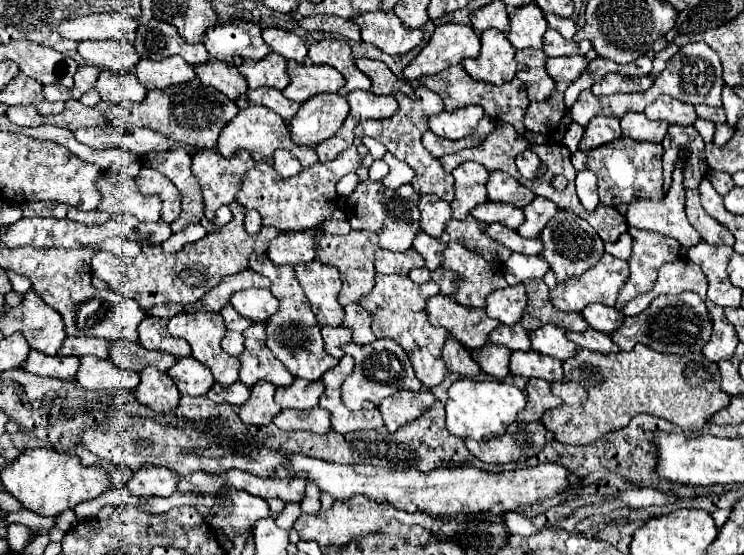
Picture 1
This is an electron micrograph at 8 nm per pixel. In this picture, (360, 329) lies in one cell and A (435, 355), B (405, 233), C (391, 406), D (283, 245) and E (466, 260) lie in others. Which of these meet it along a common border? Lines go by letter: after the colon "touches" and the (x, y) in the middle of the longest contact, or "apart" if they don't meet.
A: touches (372, 316)
B: apart
C: apart
D: apart
E: apart

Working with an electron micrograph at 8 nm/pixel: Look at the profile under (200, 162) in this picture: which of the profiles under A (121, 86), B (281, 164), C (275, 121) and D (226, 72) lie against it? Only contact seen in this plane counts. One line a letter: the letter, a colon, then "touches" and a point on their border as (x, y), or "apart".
A: apart
B: apart
C: touches (235, 152)
D: apart

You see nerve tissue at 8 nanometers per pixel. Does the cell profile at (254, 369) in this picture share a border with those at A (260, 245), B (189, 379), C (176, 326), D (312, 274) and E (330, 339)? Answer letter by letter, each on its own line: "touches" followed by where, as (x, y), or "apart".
A: apart
B: apart
C: touches (239, 368)
D: apart
E: apart

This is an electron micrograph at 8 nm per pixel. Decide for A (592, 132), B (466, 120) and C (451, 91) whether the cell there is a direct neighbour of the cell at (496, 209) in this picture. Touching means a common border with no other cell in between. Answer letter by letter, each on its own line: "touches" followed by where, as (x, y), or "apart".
A: apart
B: apart
C: apart

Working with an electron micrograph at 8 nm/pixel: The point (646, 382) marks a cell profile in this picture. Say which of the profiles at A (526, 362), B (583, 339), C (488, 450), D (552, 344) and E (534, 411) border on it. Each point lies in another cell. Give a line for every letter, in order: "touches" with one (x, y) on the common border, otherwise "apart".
A: touches (561, 376)
B: touches (598, 351)
C: touches (545, 427)
D: touches (571, 356)
E: touches (556, 396)

